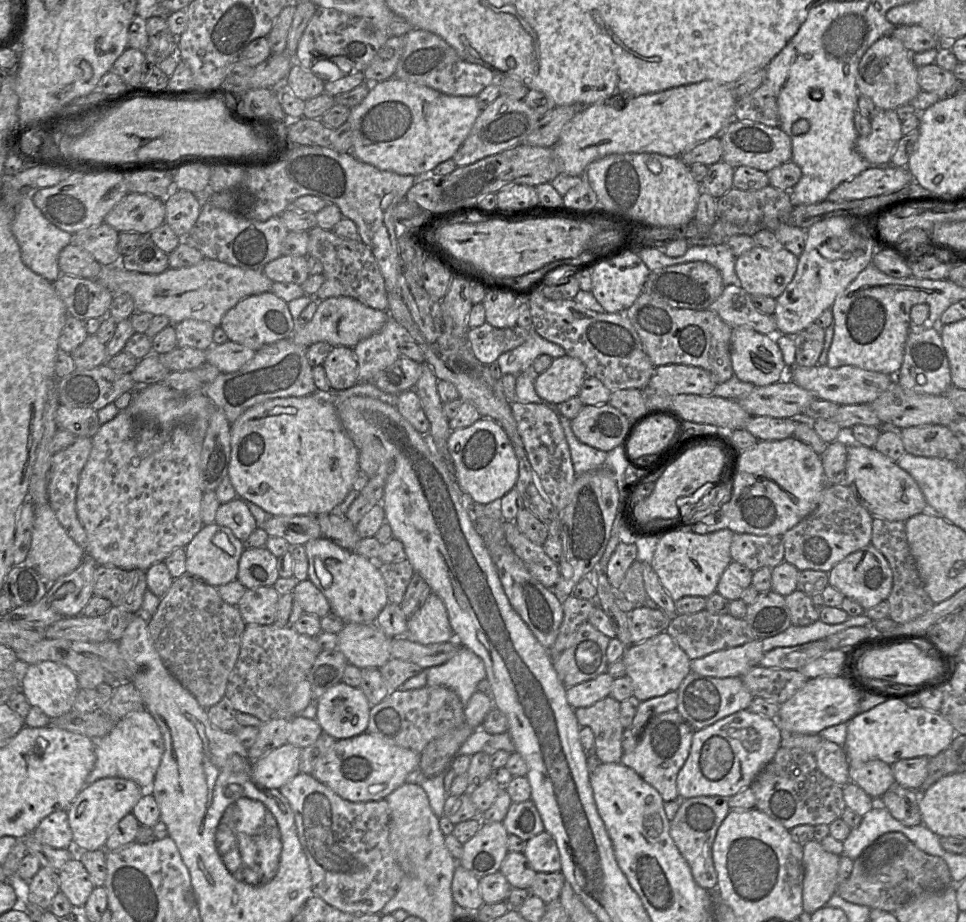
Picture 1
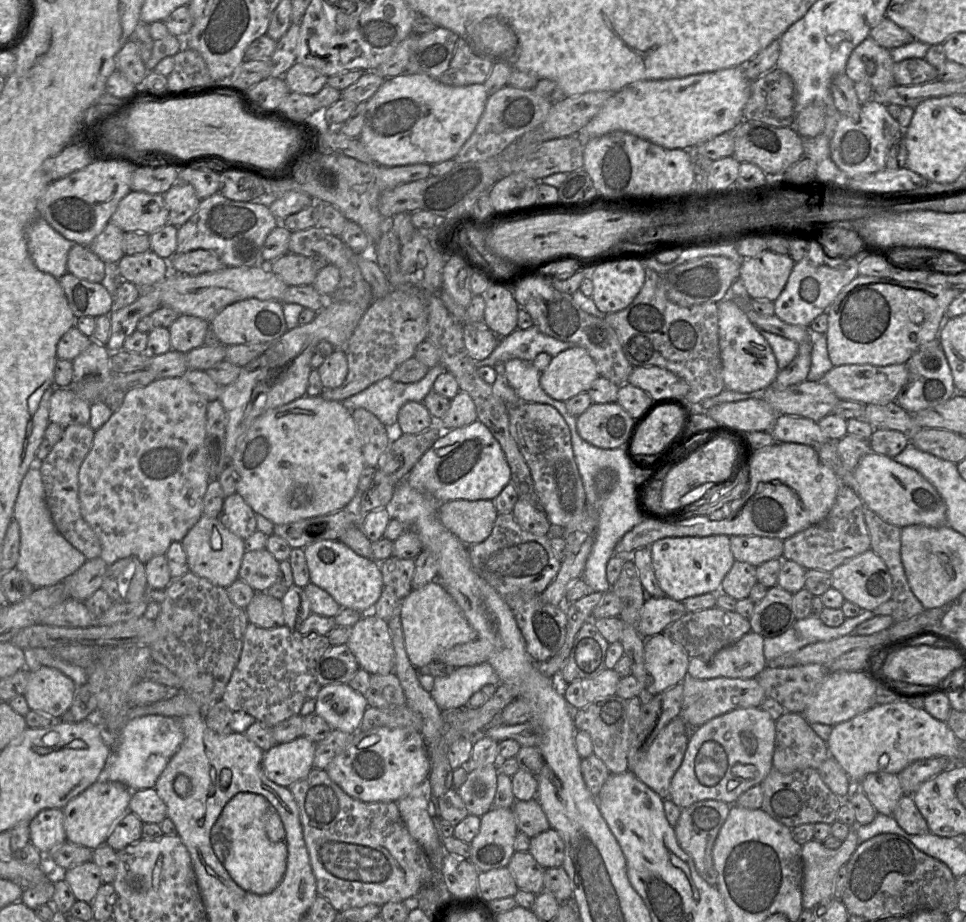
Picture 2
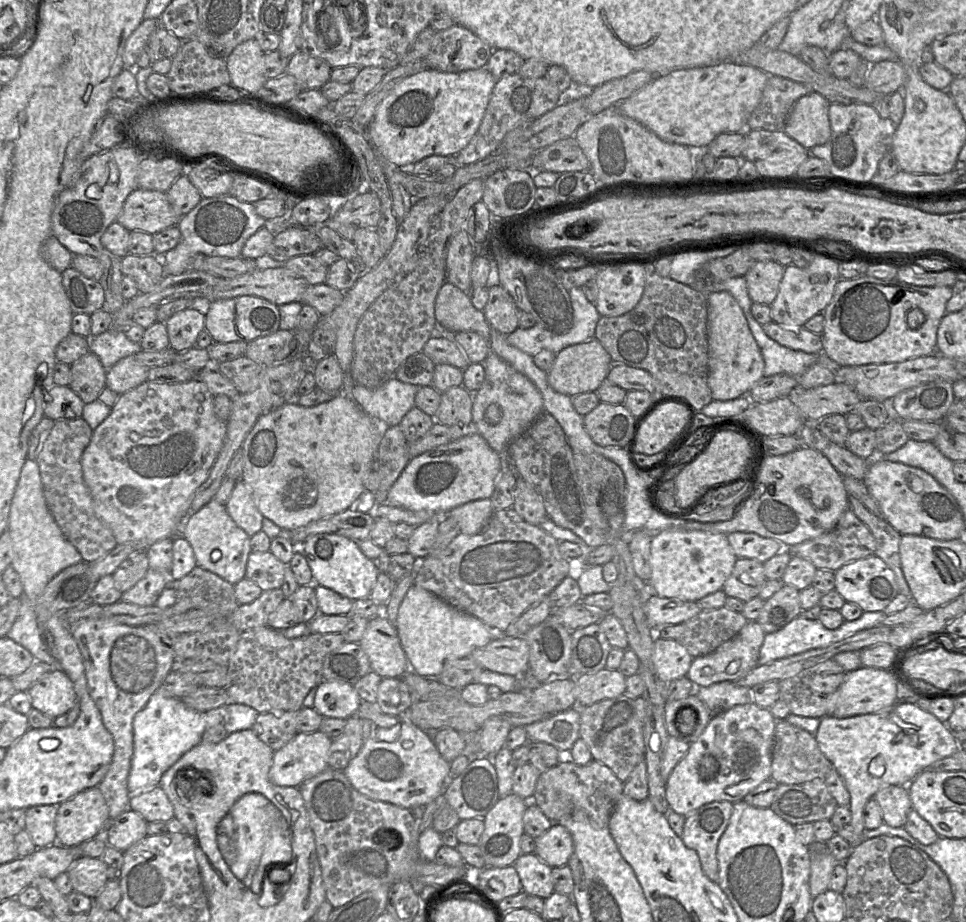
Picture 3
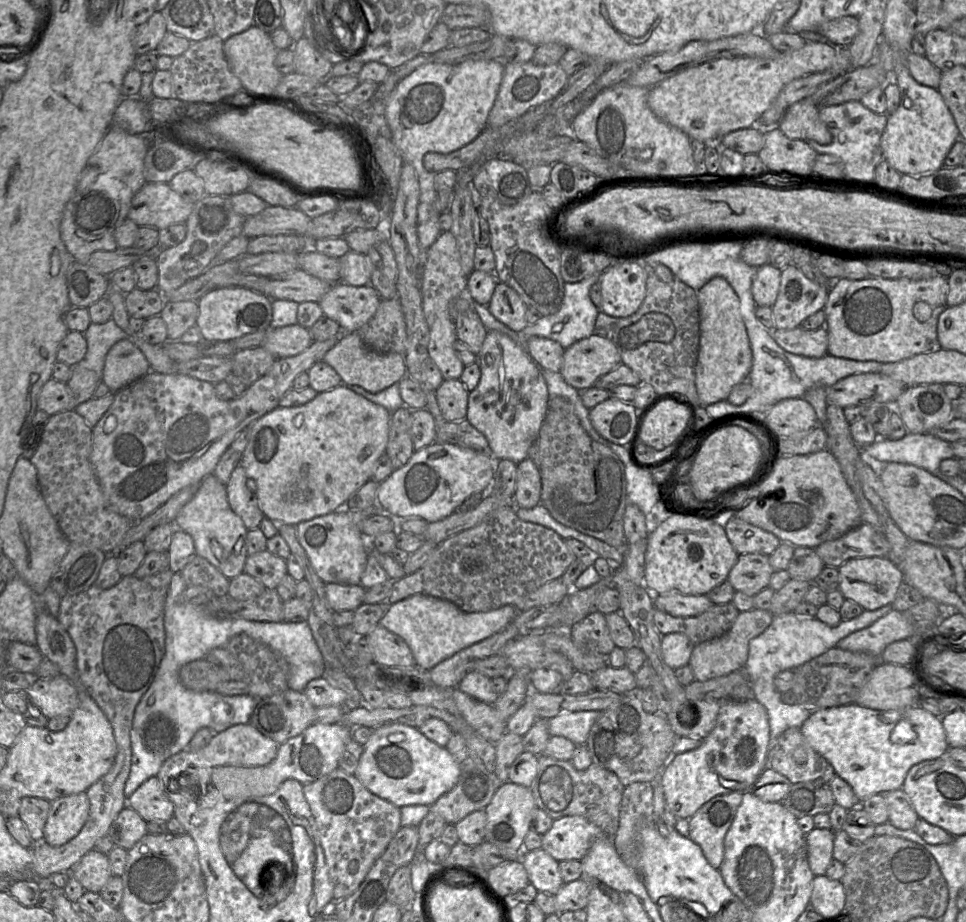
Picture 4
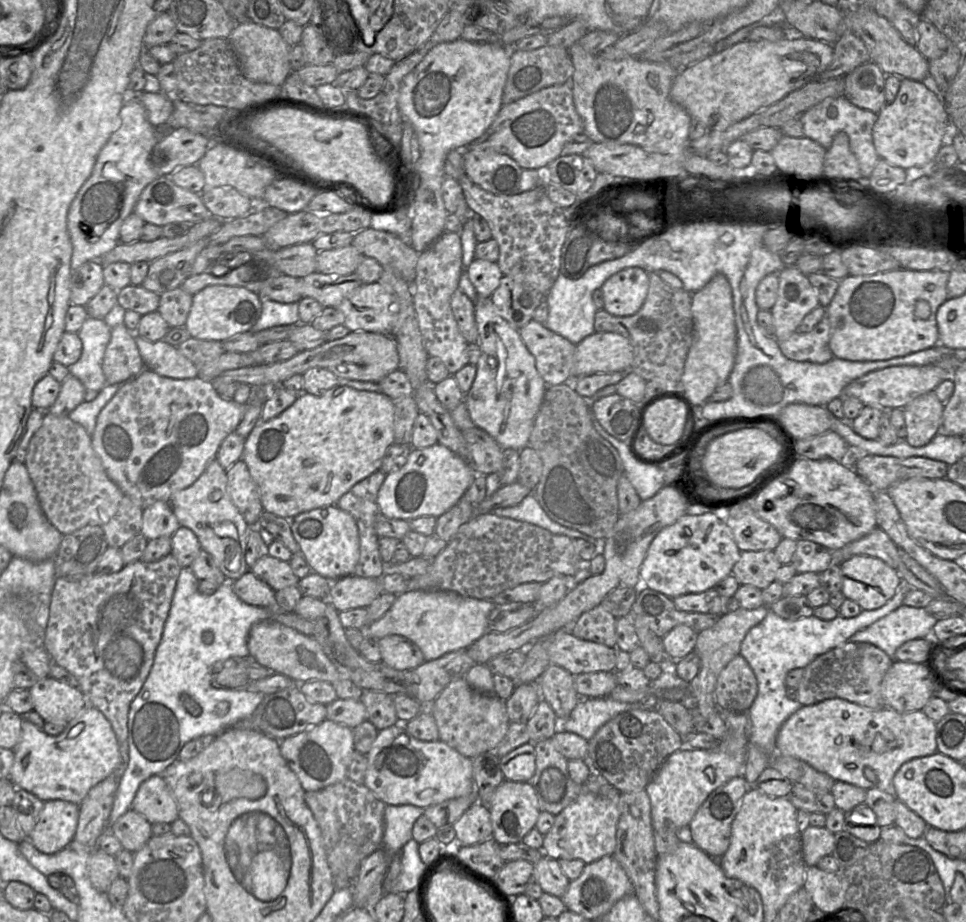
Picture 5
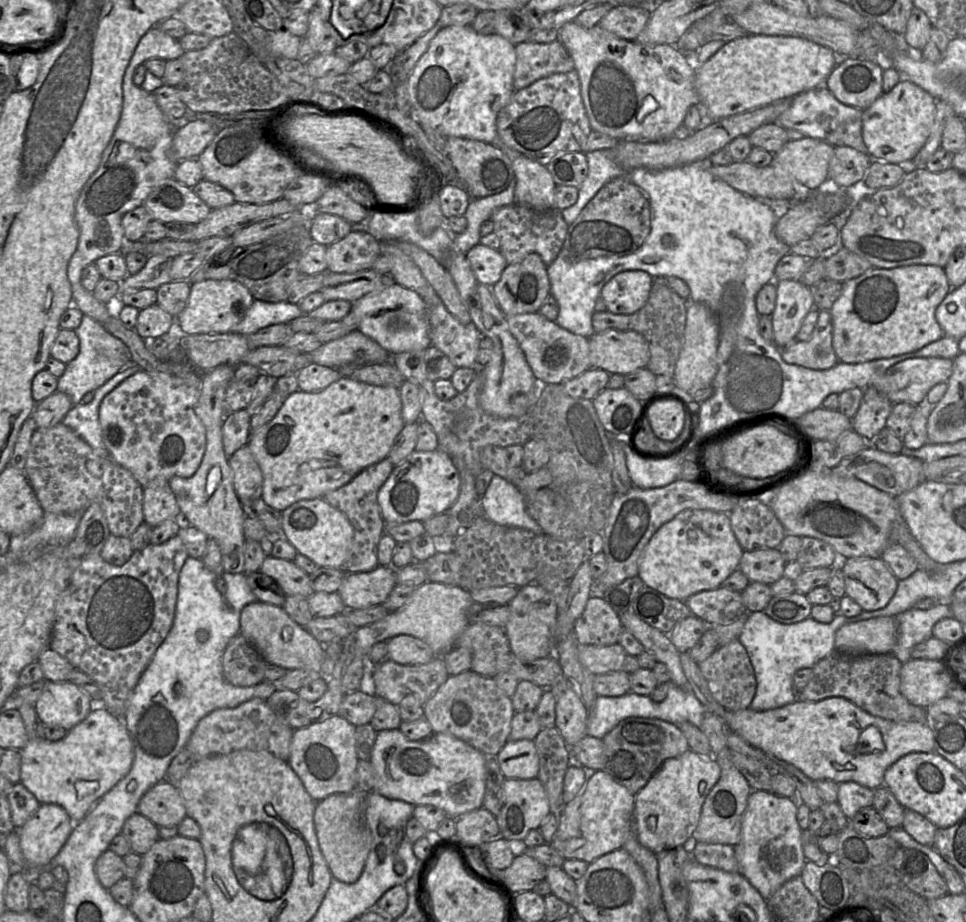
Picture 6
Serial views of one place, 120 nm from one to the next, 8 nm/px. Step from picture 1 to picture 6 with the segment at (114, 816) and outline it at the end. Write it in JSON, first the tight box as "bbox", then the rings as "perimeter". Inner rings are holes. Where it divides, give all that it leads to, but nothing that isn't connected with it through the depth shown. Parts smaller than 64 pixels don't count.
{"bbox":[16,804,75,868],"perimeter":[[[41,804],[34,815],[21,827],[16,828],[25,868],[48,868],[53,858],[68,840],[75,823],[66,810],[58,804]]]}

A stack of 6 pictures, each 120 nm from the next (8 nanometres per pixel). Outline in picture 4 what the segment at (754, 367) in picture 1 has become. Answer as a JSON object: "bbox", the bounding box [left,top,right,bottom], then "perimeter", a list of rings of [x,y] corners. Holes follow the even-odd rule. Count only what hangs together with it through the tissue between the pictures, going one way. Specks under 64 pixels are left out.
{"bbox":[695,276,752,407],"perimeter":[[[720,276],[697,291],[700,342],[695,367],[695,385],[702,407],[727,400],[732,388],[747,380],[752,367],[752,350],[740,313],[740,301],[728,281]]]}

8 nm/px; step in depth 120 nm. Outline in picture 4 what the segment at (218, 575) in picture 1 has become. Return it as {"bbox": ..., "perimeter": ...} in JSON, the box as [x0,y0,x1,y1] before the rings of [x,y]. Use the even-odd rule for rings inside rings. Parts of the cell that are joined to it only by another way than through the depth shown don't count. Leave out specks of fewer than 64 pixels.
{"bbox":[174,474,248,579],"perimeter":[[[209,474],[200,481],[191,500],[178,512],[174,524],[176,529],[187,532],[193,538],[196,555],[208,560],[228,579],[244,572],[244,564],[248,557],[248,529],[231,509],[226,487],[214,474]]]}

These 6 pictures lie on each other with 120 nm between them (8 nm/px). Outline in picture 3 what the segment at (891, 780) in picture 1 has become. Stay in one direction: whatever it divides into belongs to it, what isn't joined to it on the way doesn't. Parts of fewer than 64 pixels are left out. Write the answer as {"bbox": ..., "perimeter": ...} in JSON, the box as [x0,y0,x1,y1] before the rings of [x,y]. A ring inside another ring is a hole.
{"bbox":[873,785,912,827],"perimeter":[[[891,785],[879,790],[873,797],[882,811],[884,824],[903,827],[912,809],[907,786]]]}

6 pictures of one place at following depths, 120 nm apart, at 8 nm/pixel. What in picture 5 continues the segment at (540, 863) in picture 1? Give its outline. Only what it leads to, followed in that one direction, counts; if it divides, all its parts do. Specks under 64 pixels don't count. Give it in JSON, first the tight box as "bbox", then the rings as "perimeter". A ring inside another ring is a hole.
{"bbox":[543,793,619,864],"perimeter":[[[593,793],[580,794],[555,816],[552,828],[544,835],[543,853],[555,860],[582,860],[585,864],[613,856],[619,817],[619,801]]]}

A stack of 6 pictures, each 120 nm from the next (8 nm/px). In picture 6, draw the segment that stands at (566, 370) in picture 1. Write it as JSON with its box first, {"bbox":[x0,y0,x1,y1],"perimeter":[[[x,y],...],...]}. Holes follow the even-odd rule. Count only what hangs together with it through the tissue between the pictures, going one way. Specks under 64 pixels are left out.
{"bbox":[589,329,649,375],"perimeter":[[[608,329],[589,338],[589,359],[591,368],[627,375],[647,366],[649,344],[637,331]]]}

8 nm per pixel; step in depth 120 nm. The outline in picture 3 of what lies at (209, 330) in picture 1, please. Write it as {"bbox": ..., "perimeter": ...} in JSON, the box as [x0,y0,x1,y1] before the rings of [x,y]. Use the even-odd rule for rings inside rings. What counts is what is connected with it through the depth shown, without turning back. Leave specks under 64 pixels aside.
{"bbox":[166,305,205,352],"perimeter":[[[192,305],[175,313],[166,322],[169,348],[184,352],[194,347],[200,332],[205,329],[204,308]]]}

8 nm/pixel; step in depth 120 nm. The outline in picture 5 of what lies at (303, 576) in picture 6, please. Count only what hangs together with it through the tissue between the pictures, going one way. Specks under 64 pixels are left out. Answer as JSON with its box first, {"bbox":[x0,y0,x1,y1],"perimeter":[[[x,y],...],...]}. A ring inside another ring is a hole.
{"bbox":[249,554,300,591],"perimeter":[[[269,554],[258,559],[249,570],[265,581],[274,591],[298,585],[300,580],[294,574],[289,562],[272,557]]]}

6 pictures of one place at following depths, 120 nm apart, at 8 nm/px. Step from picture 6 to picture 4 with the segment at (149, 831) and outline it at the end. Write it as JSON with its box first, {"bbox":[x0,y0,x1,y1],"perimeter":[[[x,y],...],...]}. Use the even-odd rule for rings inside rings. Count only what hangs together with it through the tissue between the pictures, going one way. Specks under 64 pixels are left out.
{"bbox":[107,805,149,851],"perimeter":[[[126,805],[111,824],[107,836],[115,846],[128,851],[149,833],[147,825],[134,809]]]}

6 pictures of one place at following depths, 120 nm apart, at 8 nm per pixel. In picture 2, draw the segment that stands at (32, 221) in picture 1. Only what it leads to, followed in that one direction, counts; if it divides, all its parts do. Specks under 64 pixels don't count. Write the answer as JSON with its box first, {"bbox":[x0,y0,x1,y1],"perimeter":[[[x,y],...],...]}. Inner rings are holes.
{"bbox":[27,216,73,280],"perimeter":[[[41,216],[27,230],[27,247],[35,266],[58,280],[68,273],[67,258],[73,245]]]}

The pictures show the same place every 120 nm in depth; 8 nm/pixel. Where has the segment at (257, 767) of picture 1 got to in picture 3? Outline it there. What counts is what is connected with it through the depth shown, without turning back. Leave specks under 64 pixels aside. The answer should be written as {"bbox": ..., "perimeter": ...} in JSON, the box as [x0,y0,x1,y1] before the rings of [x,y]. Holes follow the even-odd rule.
{"bbox":[269,730,332,787],"perimeter":[[[319,730],[297,733],[290,742],[274,752],[269,780],[277,786],[299,787],[330,768],[331,744],[332,739]]]}

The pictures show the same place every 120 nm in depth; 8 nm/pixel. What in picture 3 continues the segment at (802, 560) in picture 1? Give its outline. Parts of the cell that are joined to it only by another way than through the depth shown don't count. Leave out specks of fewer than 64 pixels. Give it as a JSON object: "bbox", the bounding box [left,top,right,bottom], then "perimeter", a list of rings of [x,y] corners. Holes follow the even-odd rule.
{"bbox":[786,507,876,571],"perimeter":[[[849,507],[829,532],[813,539],[786,547],[791,556],[798,556],[810,561],[817,569],[836,571],[843,565],[871,555],[875,555],[876,540],[868,527]]]}

